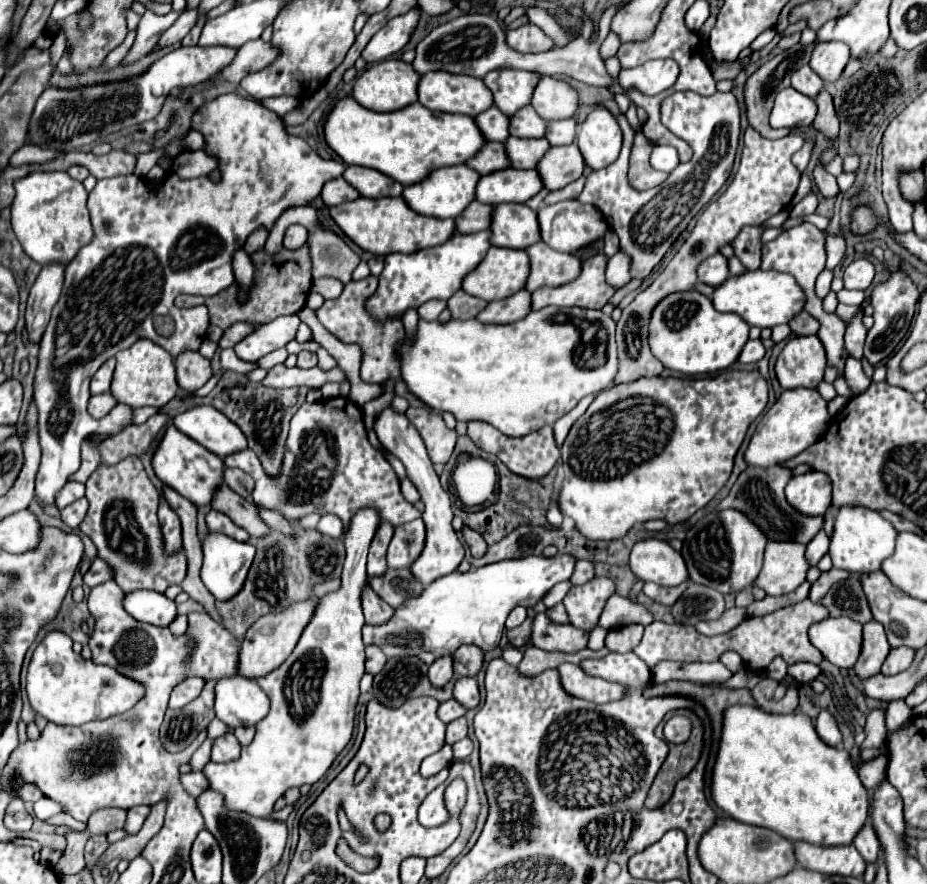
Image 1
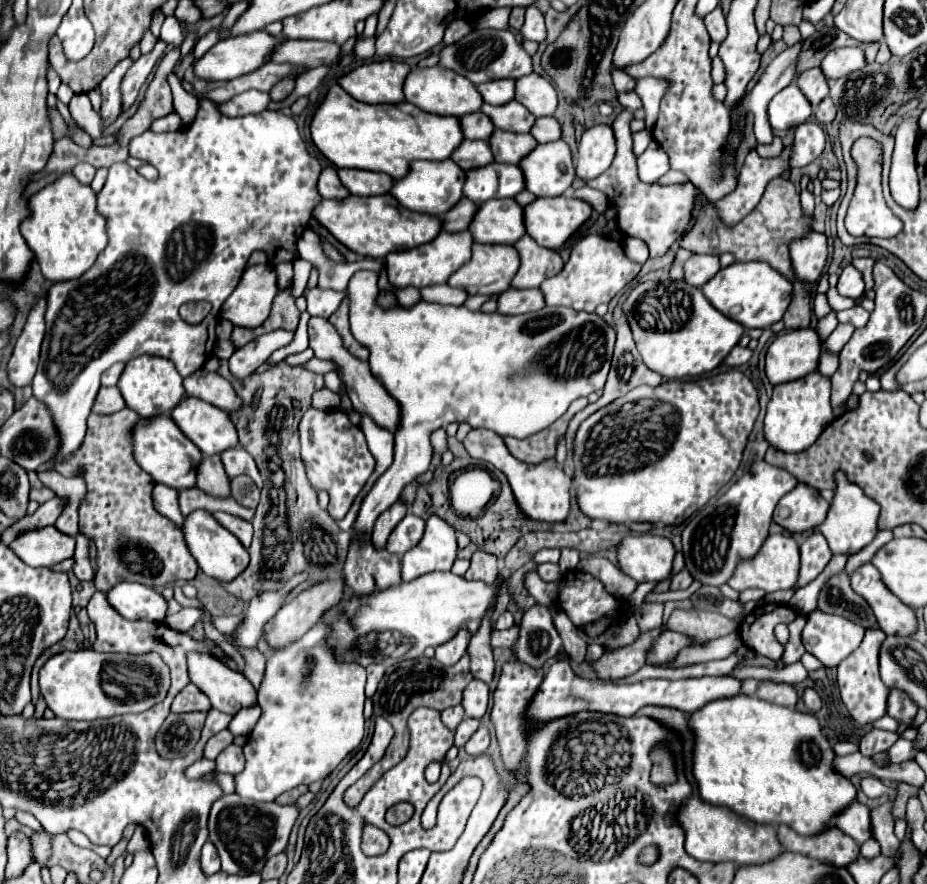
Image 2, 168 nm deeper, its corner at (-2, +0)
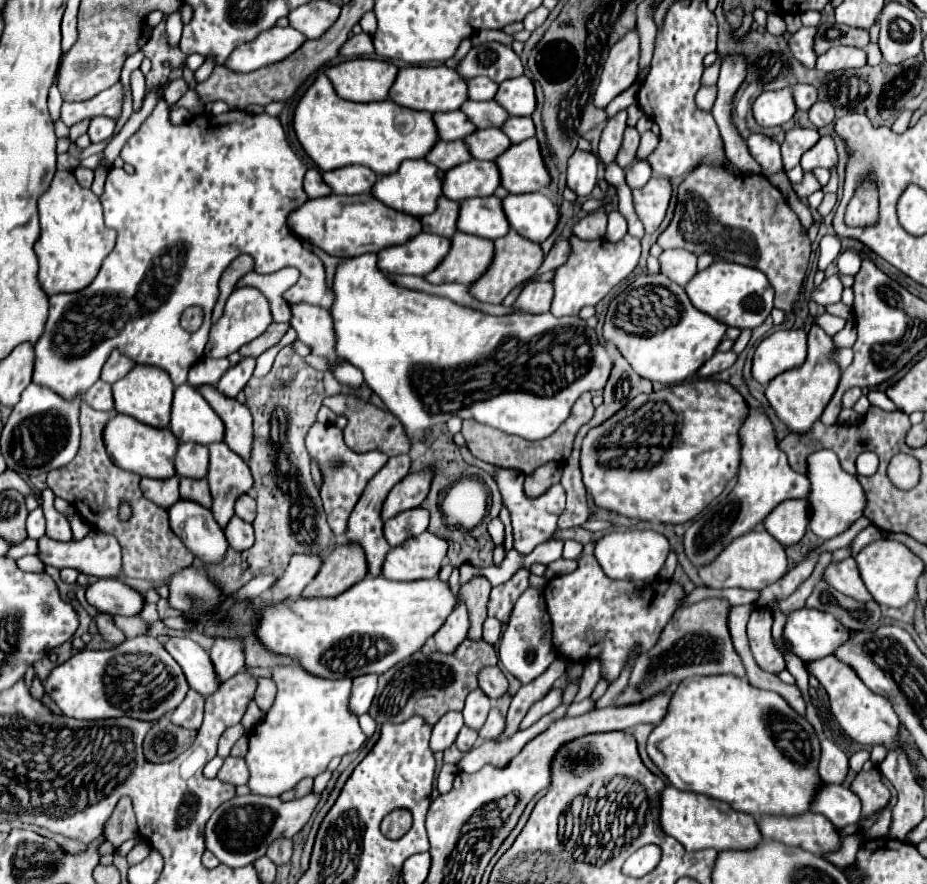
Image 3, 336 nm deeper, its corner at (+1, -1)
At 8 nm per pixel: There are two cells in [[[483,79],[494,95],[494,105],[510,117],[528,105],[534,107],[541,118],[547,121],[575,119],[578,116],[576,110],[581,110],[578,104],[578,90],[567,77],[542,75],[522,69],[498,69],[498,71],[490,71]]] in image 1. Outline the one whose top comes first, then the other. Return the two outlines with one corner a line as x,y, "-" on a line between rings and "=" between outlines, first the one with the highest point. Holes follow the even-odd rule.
498,69
498,71
490,71
484,76
484,83
490,88
492,95
494,95
494,105
496,105
501,112
507,116
514,116
524,106
531,105
531,100
535,87
541,78
545,78
538,72
531,72
522,69
=
545,75
534,89
531,106
547,121
575,119
576,110
581,110
581,106
574,85
567,77

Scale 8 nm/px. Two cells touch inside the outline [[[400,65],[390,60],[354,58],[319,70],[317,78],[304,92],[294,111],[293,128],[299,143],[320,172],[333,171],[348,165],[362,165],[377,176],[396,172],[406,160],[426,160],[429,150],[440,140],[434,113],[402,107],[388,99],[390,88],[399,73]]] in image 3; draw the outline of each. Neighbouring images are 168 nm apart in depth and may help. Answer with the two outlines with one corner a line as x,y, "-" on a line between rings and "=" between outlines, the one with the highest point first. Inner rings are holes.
354,58
353,60
345,60
334,67
328,66
324,72
333,83
339,97
349,101
372,102
385,101
388,98
390,88
395,82
399,69
399,63
390,62
390,60
=
319,70
316,75
315,82
301,95
296,105
292,127
299,143
320,172
333,171
348,165
362,165
369,167
377,176
390,175
406,160
426,160
429,150
439,142
440,135
434,123
434,113
402,107
388,98
385,101
349,101
337,95
333,83
324,71

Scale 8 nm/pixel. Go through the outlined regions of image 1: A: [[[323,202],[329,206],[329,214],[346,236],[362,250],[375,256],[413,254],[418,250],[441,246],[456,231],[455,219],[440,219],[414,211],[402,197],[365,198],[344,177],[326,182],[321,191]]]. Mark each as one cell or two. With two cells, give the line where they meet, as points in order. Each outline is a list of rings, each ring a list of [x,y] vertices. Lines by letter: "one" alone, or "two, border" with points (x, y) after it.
A: two, border (361, 195), (353, 200), (343, 201), (329, 207)

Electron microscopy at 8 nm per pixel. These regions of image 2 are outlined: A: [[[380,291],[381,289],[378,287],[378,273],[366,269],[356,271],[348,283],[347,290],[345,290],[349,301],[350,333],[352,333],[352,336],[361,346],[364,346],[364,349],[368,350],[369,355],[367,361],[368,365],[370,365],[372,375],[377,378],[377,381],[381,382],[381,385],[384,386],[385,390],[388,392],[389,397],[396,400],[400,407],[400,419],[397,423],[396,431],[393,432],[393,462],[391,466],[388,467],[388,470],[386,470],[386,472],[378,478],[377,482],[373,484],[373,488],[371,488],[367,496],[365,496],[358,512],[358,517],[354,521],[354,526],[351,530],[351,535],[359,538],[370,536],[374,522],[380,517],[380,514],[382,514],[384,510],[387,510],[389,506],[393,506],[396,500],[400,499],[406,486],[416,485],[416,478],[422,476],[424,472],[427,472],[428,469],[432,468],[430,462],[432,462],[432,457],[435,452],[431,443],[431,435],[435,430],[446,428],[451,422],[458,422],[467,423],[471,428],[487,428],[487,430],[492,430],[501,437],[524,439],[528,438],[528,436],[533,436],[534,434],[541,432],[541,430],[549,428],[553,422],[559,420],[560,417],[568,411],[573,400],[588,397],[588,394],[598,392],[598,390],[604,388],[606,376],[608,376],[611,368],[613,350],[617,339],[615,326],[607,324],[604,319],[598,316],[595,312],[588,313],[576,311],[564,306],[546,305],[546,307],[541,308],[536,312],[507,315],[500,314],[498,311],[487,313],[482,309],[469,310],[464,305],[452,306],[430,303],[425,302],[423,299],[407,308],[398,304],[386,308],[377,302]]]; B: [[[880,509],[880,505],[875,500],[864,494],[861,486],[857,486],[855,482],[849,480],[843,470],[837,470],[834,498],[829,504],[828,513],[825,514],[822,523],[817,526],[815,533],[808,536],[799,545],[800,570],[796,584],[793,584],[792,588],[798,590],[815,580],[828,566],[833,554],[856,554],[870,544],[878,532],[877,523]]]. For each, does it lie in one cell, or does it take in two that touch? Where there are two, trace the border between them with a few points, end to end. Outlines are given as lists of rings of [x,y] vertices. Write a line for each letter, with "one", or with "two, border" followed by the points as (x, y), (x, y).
A: one
B: two, border (816, 530), (821, 533), (833, 553)

